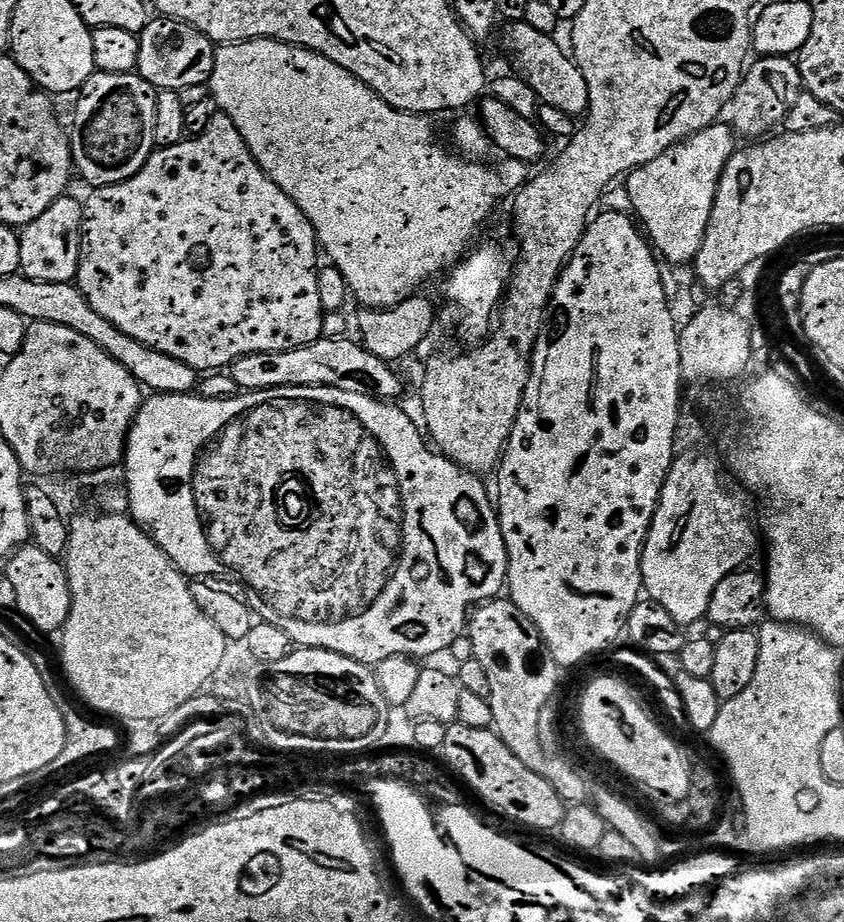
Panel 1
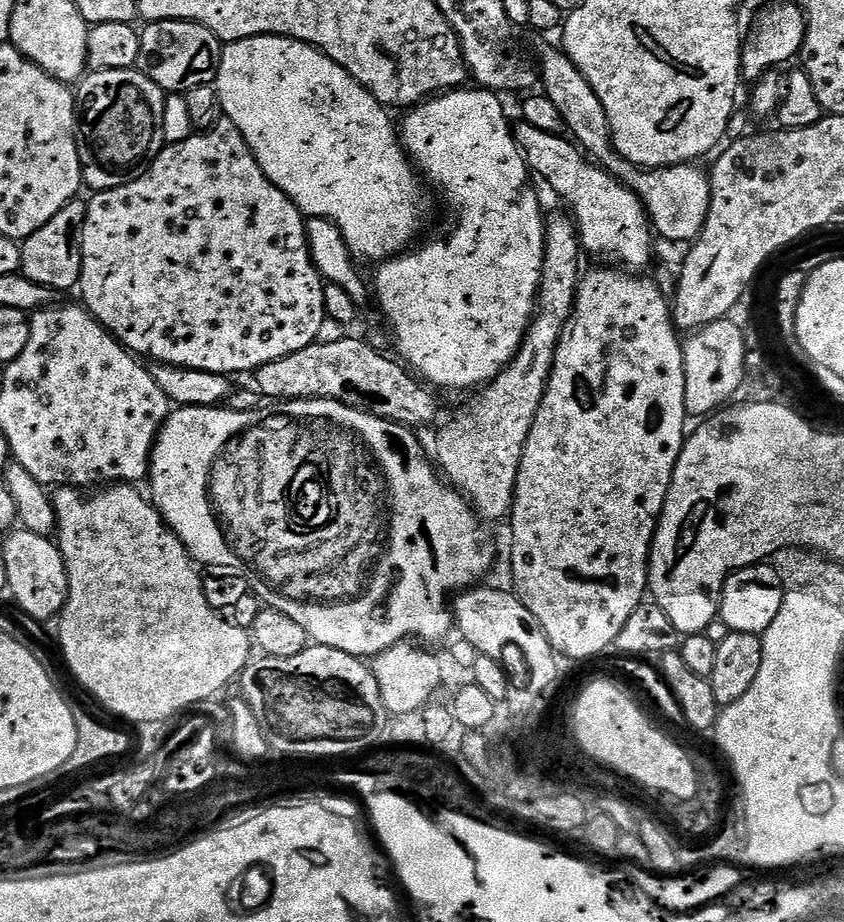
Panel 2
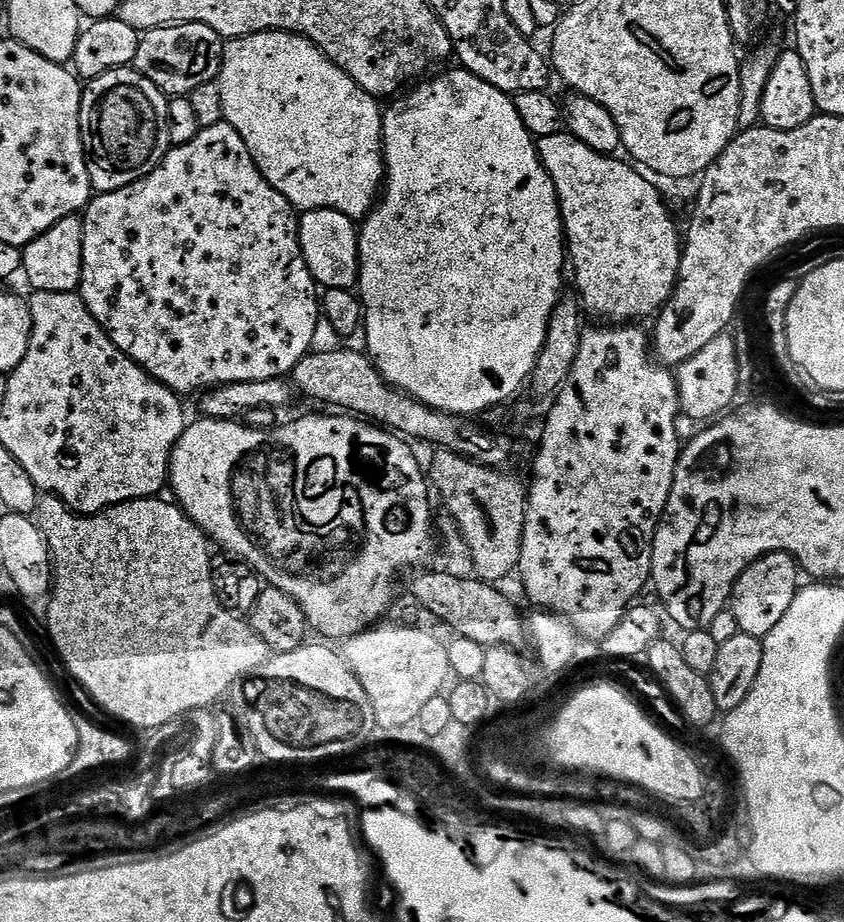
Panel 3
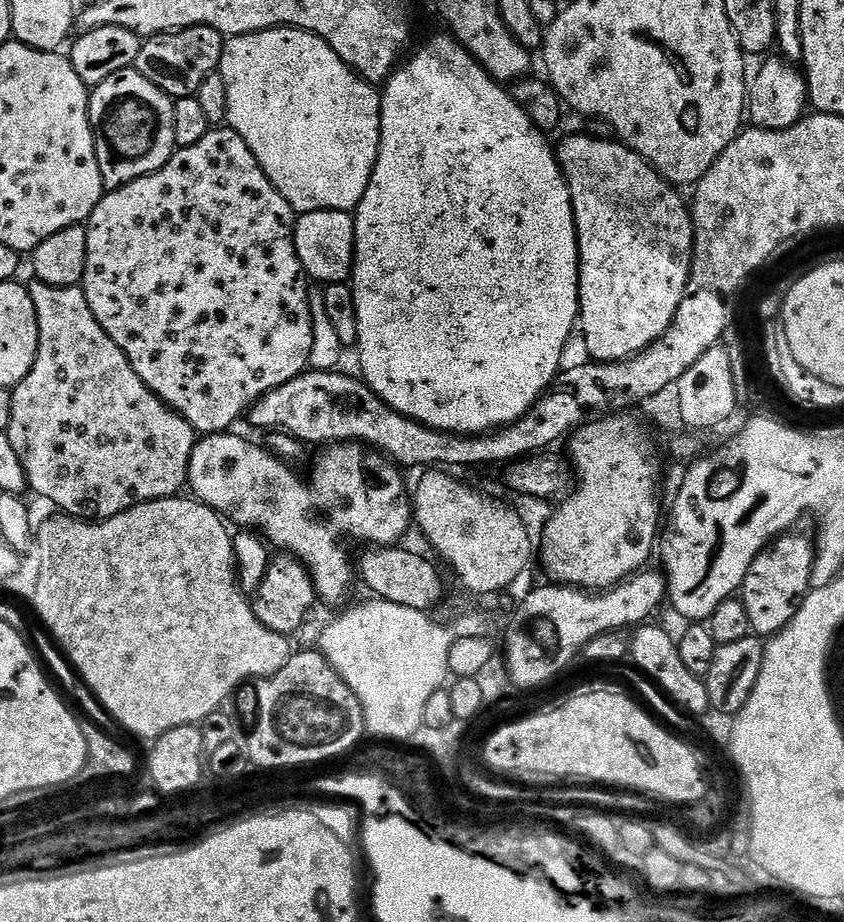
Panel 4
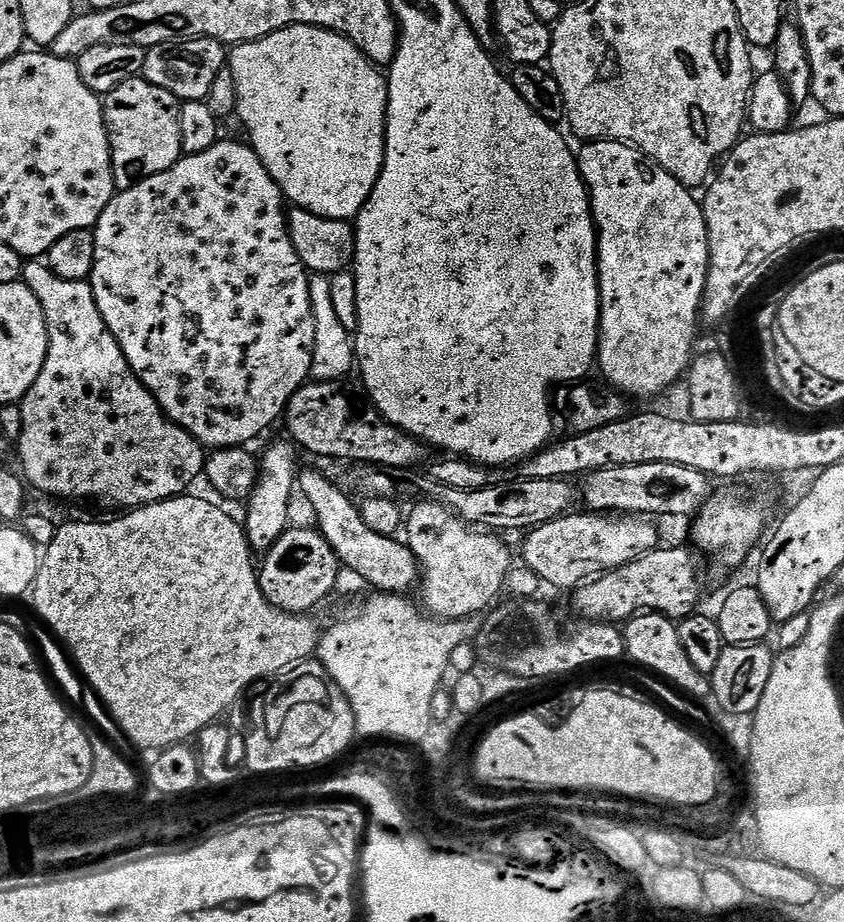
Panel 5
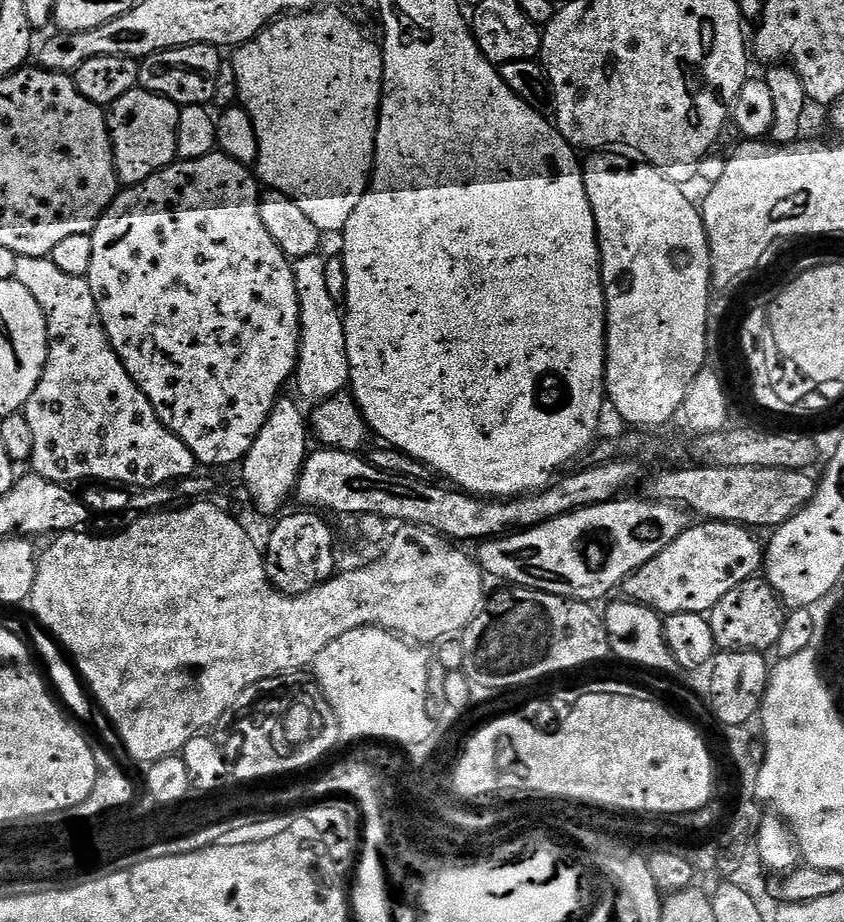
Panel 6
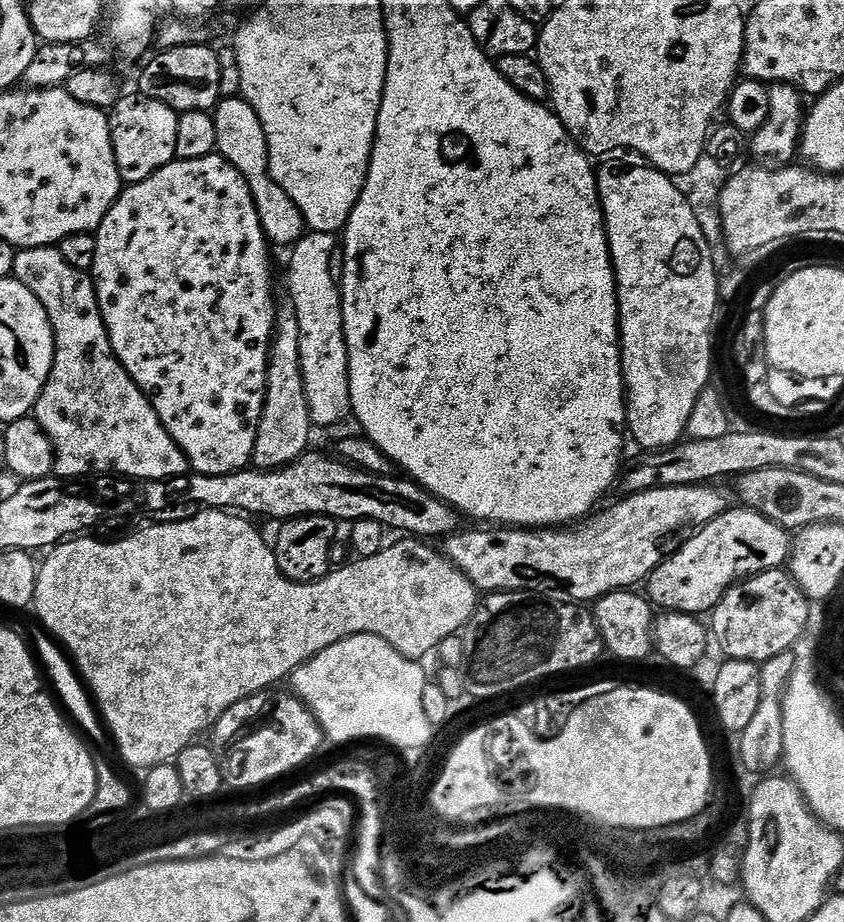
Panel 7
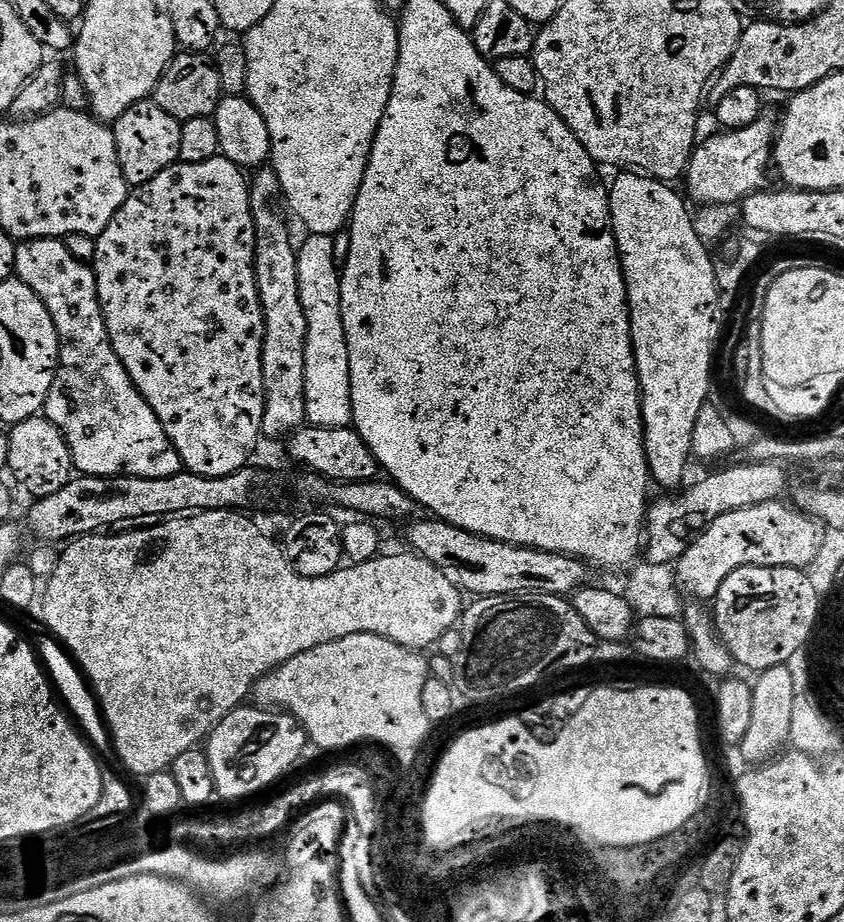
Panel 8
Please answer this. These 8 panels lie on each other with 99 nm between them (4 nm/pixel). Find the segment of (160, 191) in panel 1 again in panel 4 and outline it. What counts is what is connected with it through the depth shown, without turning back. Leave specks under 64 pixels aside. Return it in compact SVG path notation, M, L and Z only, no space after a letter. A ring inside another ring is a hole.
M227 126L213 127L203 138L194 142L194 146L186 146L185 148L177 148L173 152L170 162L166 162L166 166L162 166L162 170L158 170L149 176L138 178L134 182L130 182L121 188L113 188L105 191L104 197L98 202L98 206L94 206L94 214L86 222L88 233L86 234L86 270L82 287L86 294L86 302L90 302L90 310L94 314L94 318L98 318L98 322L102 326L102 330L106 330L106 334L110 334L110 338L122 350L122 354L126 354L126 358L130 362L130 366L134 366L134 370L138 374L138 378L142 378L142 382L146 382L146 386L156 395L163 404L167 404L186 422L190 422L190 426L198 434L224 434L229 431L231 424L236 424L239 420L243 421L253 404L263 398L270 390L274 390L278 386L282 386L286 382L290 382L294 378L298 378L308 368L308 359L310 358L310 346L312 345L312 315L310 314L310 306L308 305L308 289L310 280L304 273L302 262L296 253L295 248L295 230L297 217L294 210L286 202L286 198L282 198L282 194L270 182L270 178L266 178L266 174L261 170L258 158L254 158L254 154L250 150L250 146L246 146L246 142L242 142L242 138L232 128Z

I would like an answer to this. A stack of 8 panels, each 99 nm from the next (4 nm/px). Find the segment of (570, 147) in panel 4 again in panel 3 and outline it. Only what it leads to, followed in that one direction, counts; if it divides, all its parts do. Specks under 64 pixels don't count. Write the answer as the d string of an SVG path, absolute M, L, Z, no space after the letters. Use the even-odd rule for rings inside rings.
M568 130L558 134L542 136L536 140L536 149L540 155L540 160L544 164L544 169L550 174L550 178L556 187L556 193L560 196L560 213L564 219L564 234L566 237L566 252L570 257L570 268L576 271L576 288L579 299L582 301L582 308L585 313L597 316L597 321L607 322L612 326L624 326L629 322L640 322L643 316L655 317L663 308L664 304L676 289L676 279L680 276L680 253L682 251L682 232L676 229L676 220L672 217L672 212L668 209L668 204L664 201L664 196L647 180L639 167L633 166L627 159L618 159L615 155L604 155L597 150L592 150L585 142L573 136Z

